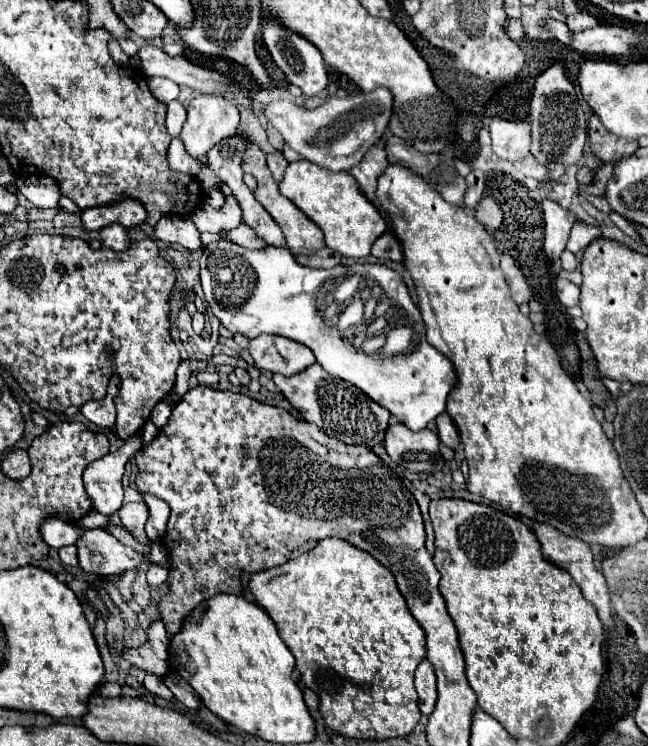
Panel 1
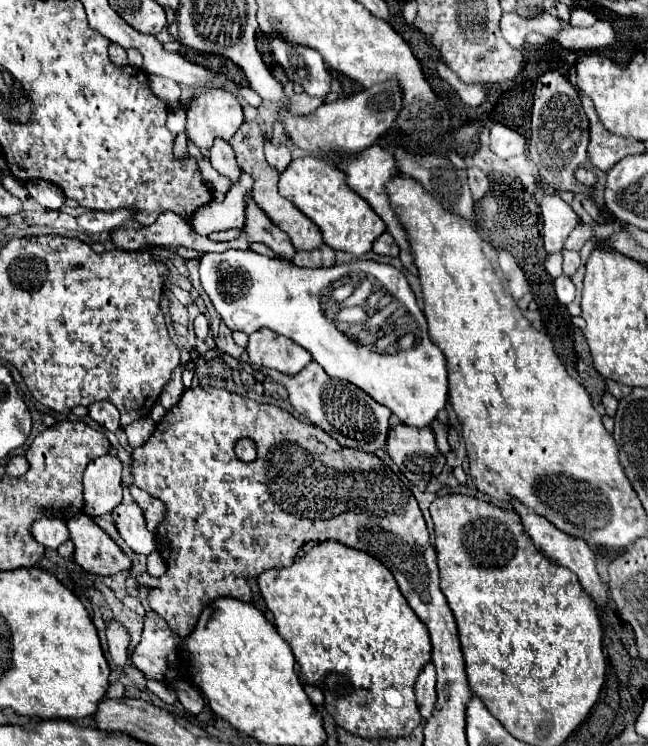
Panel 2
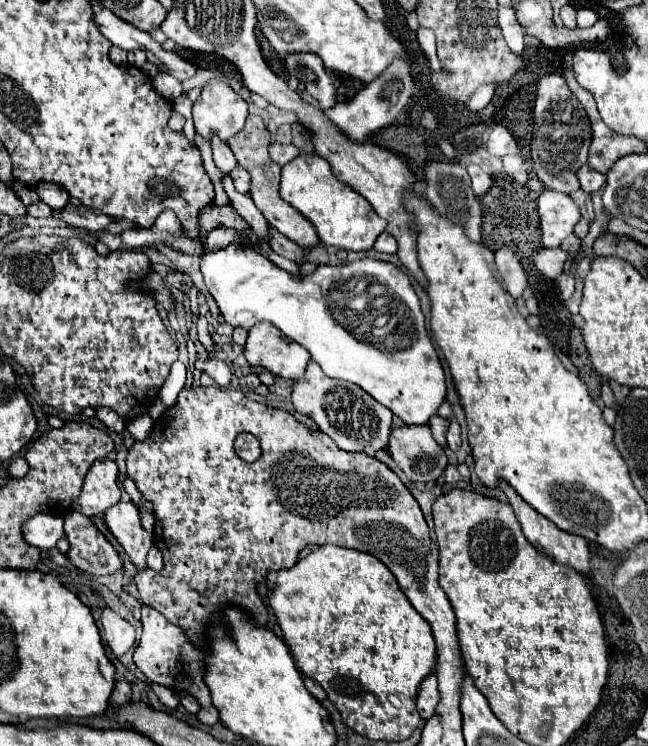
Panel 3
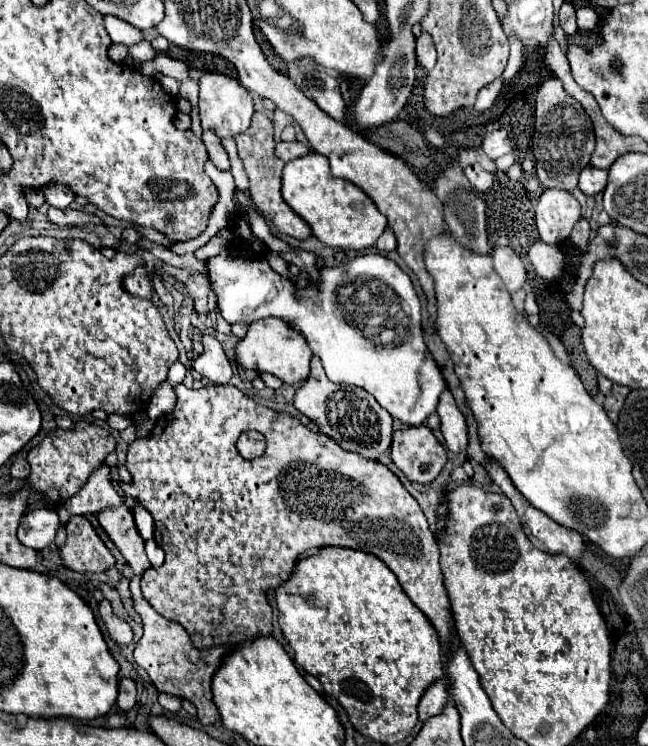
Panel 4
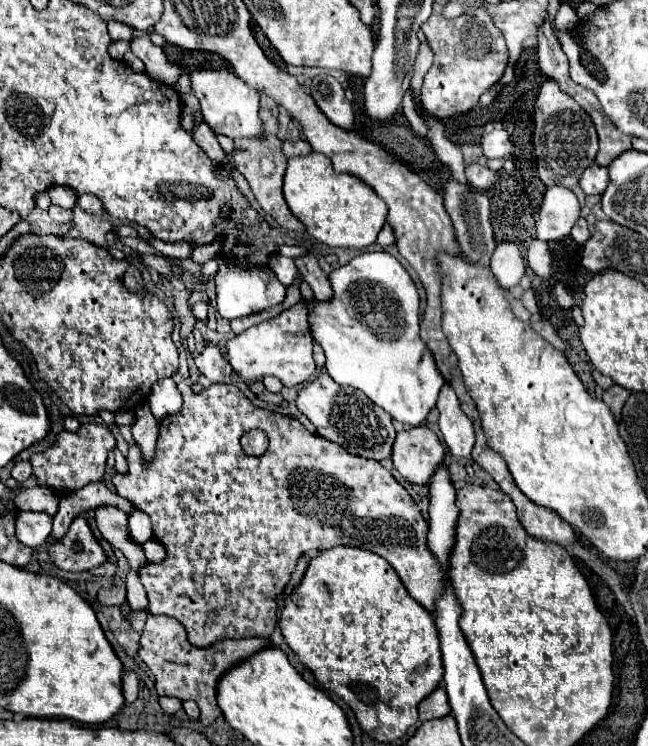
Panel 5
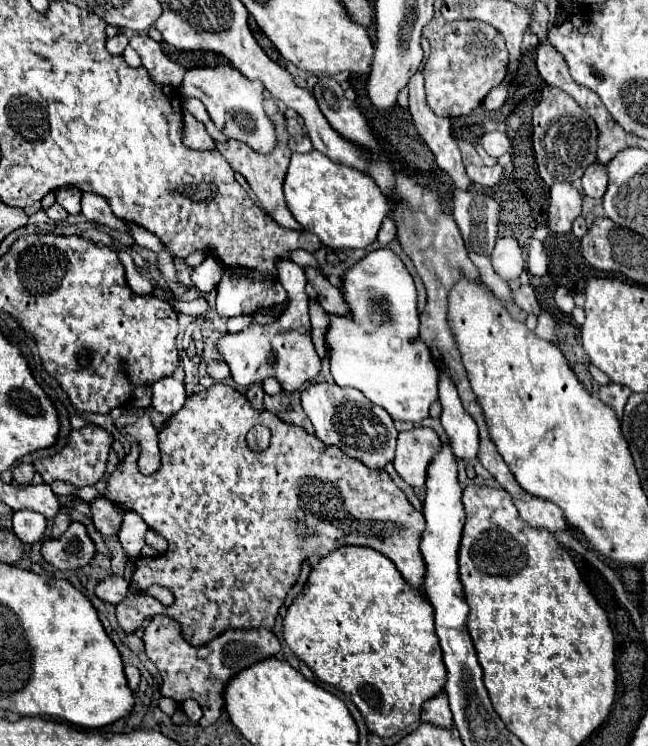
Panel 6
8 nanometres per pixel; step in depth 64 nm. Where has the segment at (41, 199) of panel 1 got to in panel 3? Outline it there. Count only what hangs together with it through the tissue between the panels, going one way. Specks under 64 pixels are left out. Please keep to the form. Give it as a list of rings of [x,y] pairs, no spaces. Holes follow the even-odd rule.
[[[38,184],[36,186],[36,194],[38,198],[48,204],[54,212],[60,212],[66,204],[68,204],[68,192],[56,184]]]

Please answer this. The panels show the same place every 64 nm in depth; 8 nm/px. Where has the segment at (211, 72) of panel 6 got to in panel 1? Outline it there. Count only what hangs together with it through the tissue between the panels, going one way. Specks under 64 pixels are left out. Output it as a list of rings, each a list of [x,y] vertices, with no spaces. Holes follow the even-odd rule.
[[[212,94],[196,96],[188,104],[188,118],[186,118],[184,128],[180,132],[180,140],[184,142],[184,148],[192,158],[204,158],[214,144],[236,134],[238,120],[240,120],[238,108],[230,100],[226,100],[222,96],[212,96]]]

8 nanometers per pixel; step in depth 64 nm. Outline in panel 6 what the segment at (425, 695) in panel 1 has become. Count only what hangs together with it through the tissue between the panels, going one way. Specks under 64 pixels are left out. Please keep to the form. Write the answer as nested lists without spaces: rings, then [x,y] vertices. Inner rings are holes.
[[[440,692],[438,696],[426,700],[422,706],[422,722],[432,722],[442,728],[452,728],[452,712],[448,708],[448,696]]]

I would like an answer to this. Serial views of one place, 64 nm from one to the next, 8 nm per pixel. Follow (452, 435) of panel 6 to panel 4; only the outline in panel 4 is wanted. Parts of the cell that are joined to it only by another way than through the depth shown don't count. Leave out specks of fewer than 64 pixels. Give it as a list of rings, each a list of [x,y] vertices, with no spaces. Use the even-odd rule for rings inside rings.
[[[446,390],[440,396],[438,414],[442,420],[442,436],[446,440],[446,446],[452,452],[462,452],[468,442],[468,428],[466,428],[466,420],[462,416],[462,412],[458,410],[450,390]]]

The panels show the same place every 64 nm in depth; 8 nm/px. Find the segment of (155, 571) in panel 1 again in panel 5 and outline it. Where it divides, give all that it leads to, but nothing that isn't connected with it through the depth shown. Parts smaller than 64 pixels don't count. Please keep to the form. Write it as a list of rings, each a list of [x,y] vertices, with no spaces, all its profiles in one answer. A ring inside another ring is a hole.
[[[154,538],[148,540],[146,543],[142,545],[144,554],[146,554],[146,558],[148,558],[148,562],[150,563],[159,563],[164,560],[164,548],[156,542]]]

